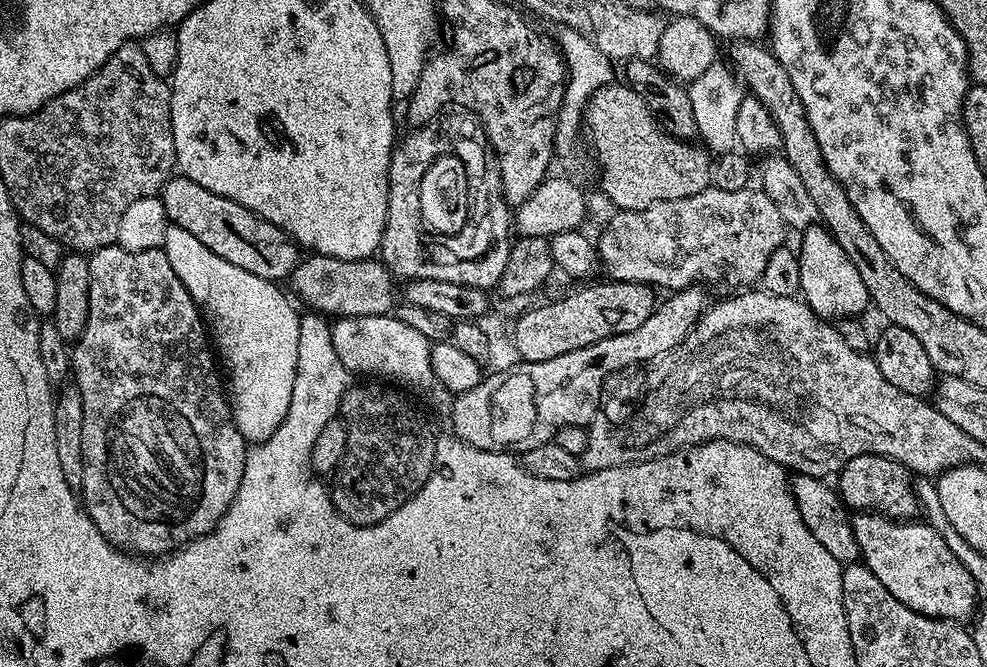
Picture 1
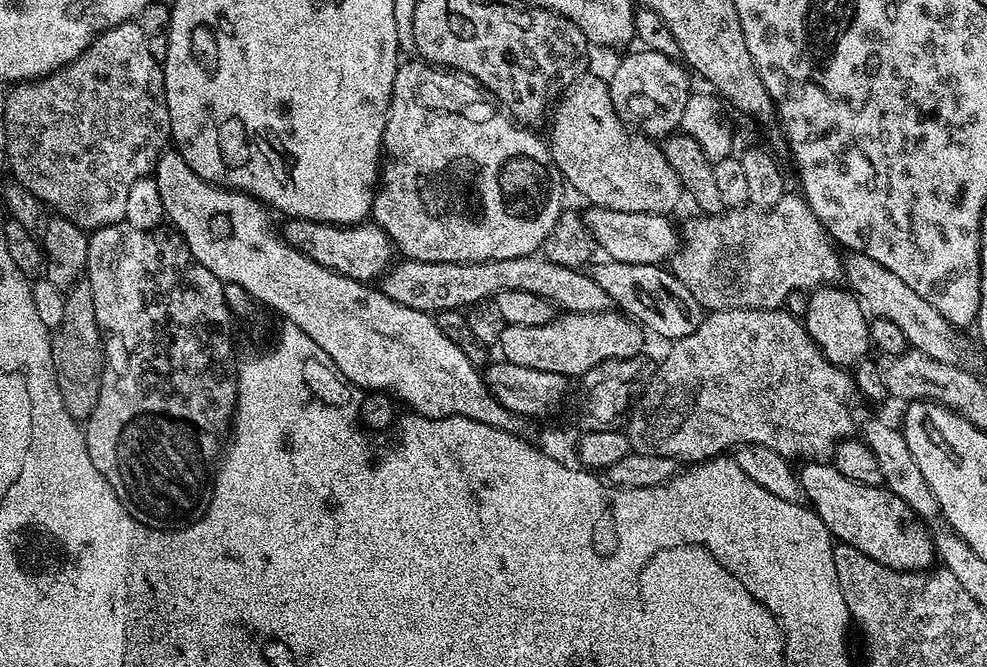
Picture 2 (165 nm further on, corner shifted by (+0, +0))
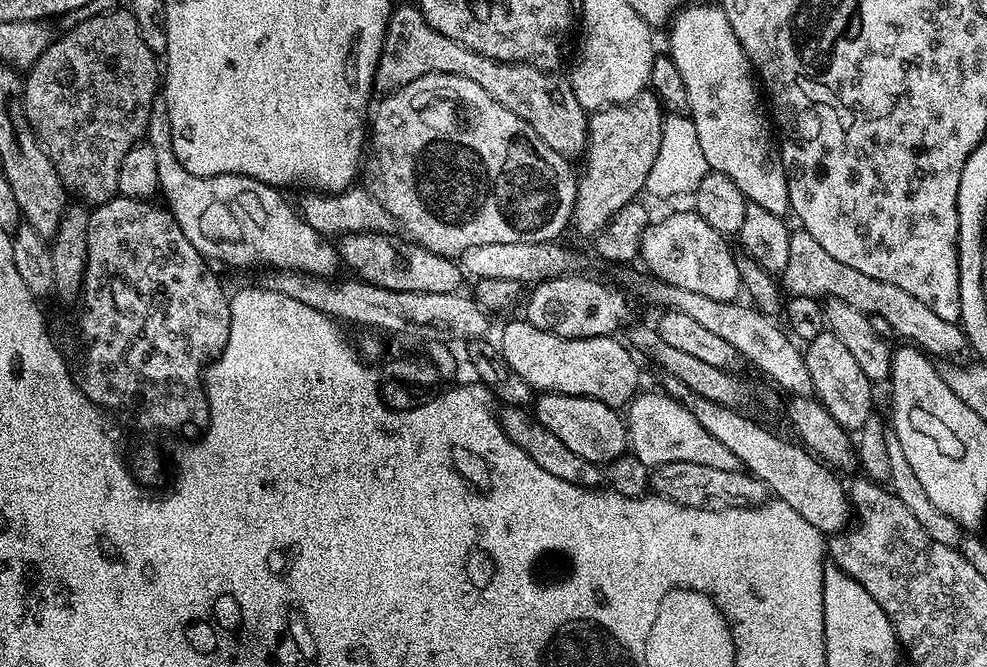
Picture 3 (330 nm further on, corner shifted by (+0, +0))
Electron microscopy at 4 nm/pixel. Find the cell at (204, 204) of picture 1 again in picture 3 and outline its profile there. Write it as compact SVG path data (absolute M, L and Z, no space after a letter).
M351 232L339 237L338 255L343 267L349 268L349 273L355 274L359 279L365 280L386 290L398 290L399 292L421 292L422 294L450 294L461 291L460 283L466 280L465 273L459 263L451 256L440 256L437 252L431 252L423 245L413 242L411 239L399 240L396 234L387 232Z

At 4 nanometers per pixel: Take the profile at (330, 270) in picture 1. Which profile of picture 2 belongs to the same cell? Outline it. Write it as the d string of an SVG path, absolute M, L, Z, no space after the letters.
M540 254L501 260L469 260L466 264L422 262L407 258L399 262L389 267L379 281L378 287L386 294L386 298L398 302L398 306L410 306L410 310L419 312L437 314L456 309L467 310L473 304L491 301L498 294L502 294L502 290L527 290L529 294L538 294L546 298L564 312L590 314L607 312L613 307L611 297L587 271L556 265Z

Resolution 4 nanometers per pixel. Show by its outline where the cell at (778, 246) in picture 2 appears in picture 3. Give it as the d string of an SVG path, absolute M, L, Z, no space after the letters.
M803 230L793 231L789 238L789 262L782 273L782 288L792 296L840 298L842 302L854 306L854 310L868 316L886 318L893 333L904 339L901 341L911 342L929 357L956 356L966 348L964 329L959 323L938 318L938 314L934 314L926 302L918 302L918 298L914 298L914 294L906 294L902 286L870 278L870 274L862 274L862 270L854 270L854 266L842 266L838 258L830 258L830 254L826 254L826 250L822 250L822 246L818 246L818 242L814 242L814 238Z

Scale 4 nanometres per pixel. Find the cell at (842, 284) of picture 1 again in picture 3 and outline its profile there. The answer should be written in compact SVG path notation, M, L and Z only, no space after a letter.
M825 330L822 334L818 334L818 338L807 341L803 355L806 369L809 370L813 382L814 396L830 414L830 418L834 418L838 426L849 430L858 430L862 427L866 418L874 412L872 406L874 384L862 374L850 350L846 350L846 346L833 332Z

